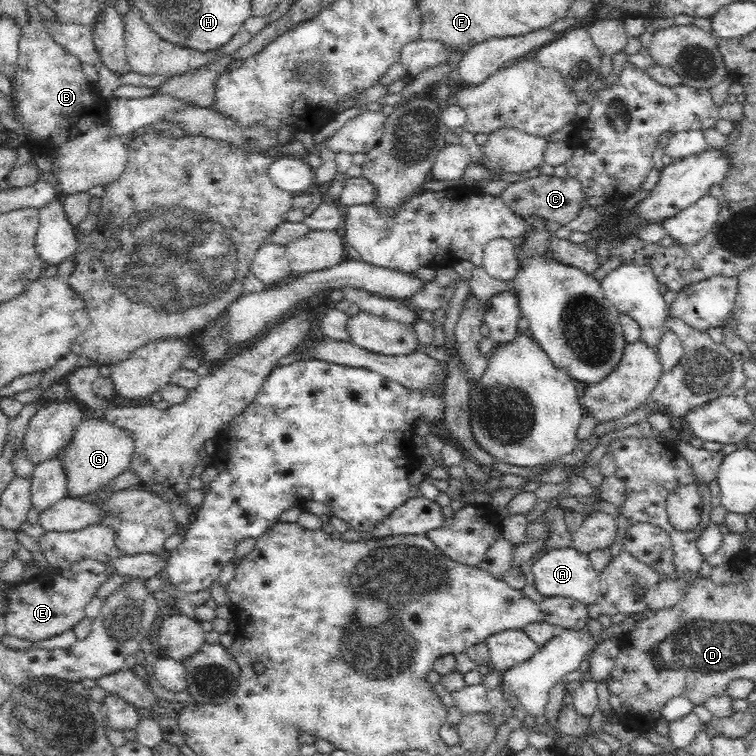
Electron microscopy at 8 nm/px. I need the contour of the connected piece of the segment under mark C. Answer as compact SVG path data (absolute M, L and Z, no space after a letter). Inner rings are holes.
M542 175L529 177L522 181L509 183L508 186L501 192L501 199L512 209L518 216L523 219L528 216L544 218L558 222L560 225L572 222L580 210L584 208L584 189L582 183L576 177L567 176L560 178L556 175Z

